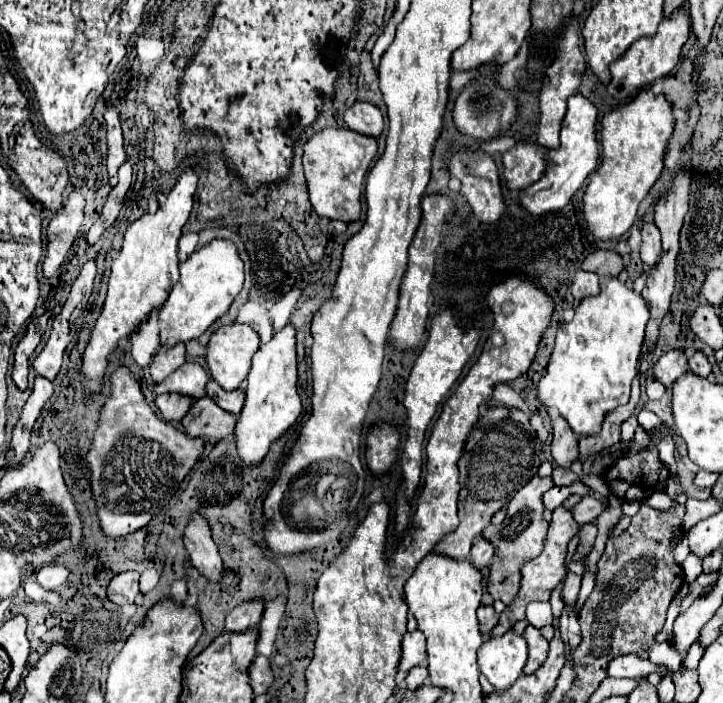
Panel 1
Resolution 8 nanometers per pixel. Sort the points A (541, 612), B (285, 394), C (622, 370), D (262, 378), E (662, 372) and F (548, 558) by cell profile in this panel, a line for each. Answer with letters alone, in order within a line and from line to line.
A
B D
C
E
F

